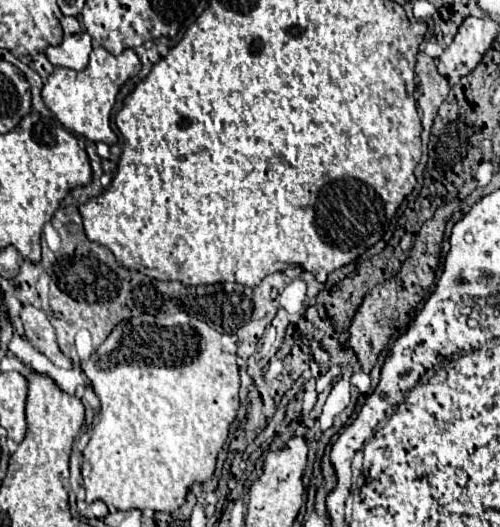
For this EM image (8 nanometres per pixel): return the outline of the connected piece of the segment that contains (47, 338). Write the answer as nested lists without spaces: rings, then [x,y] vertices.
[[[25,305],[21,309],[21,321],[23,321],[23,329],[25,329],[25,339],[39,349],[53,365],[57,367],[71,367],[71,361],[59,351],[57,341],[55,341],[55,329],[51,327],[49,319],[45,317],[45,313],[41,309],[35,309],[31,305]]]

